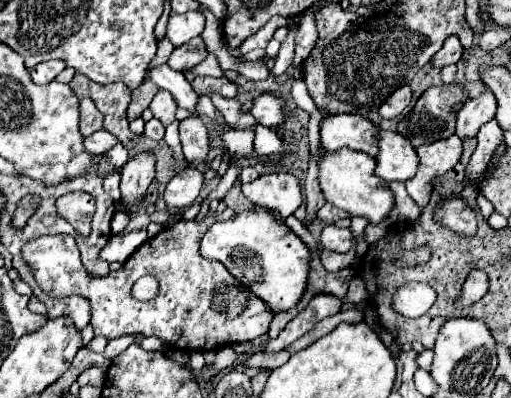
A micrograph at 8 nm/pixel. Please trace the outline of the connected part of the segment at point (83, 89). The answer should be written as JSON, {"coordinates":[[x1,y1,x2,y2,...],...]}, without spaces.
{"coordinates":[[75,73,73,81,69,83,71,89,79,99,91,97,97,105,97,109,103,113,103,129,113,133,121,143,137,141,141,135,133,133,129,129,127,121,127,105,131,103,131,89,125,87,125,83,109,83,99,85,91,79,87,79,83,73]]}

